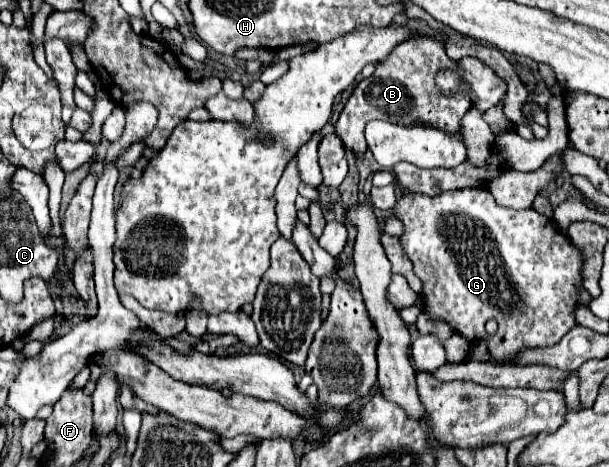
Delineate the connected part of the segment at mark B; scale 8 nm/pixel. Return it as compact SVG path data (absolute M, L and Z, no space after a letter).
M418 35L416 39L406 39L404 43L396 45L390 53L390 59L384 59L376 65L376 71L368 77L362 79L352 97L348 99L344 111L340 113L340 119L336 123L336 135L342 139L342 143L354 153L354 155L364 155L368 146L364 139L364 127L372 119L382 119L382 121L392 121L392 123L402 123L402 125L412 125L416 121L424 121L432 127L438 127L446 133L460 133L458 123L464 117L464 113L472 107L468 101L468 89L462 85L460 95L456 97L442 97L438 87L436 87L436 73L440 69L452 69L456 67L456 61L448 59L444 53L444 45L440 37L436 35Z

